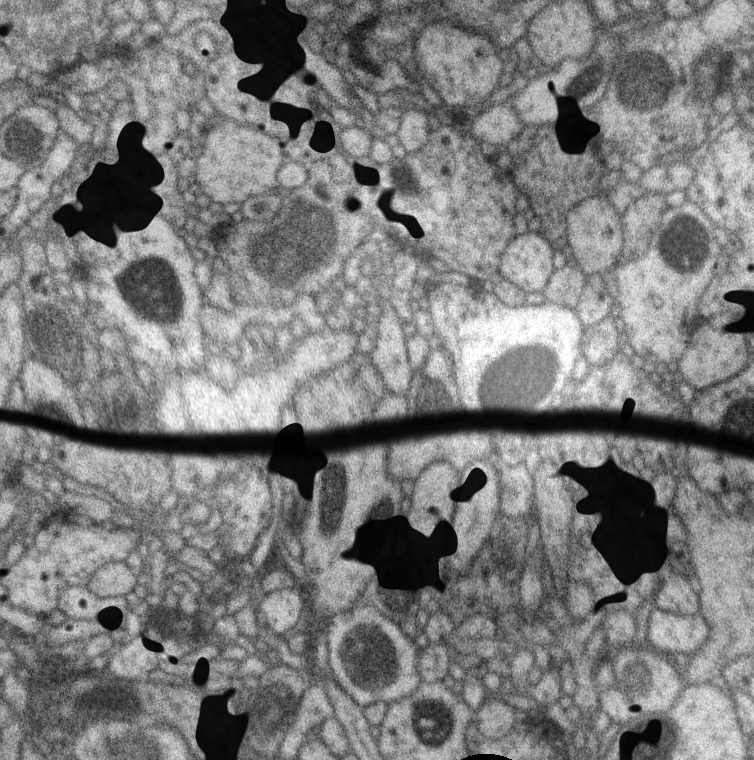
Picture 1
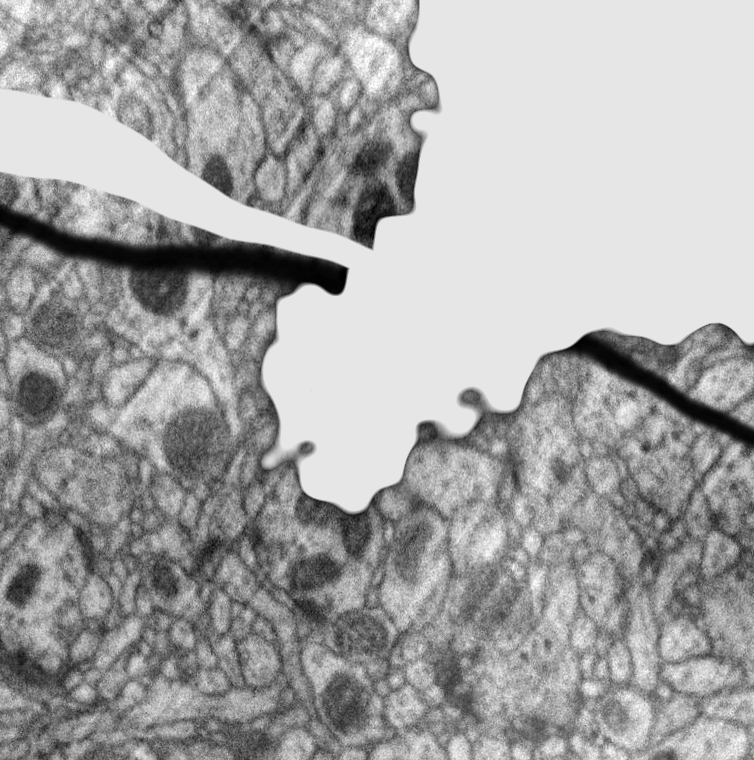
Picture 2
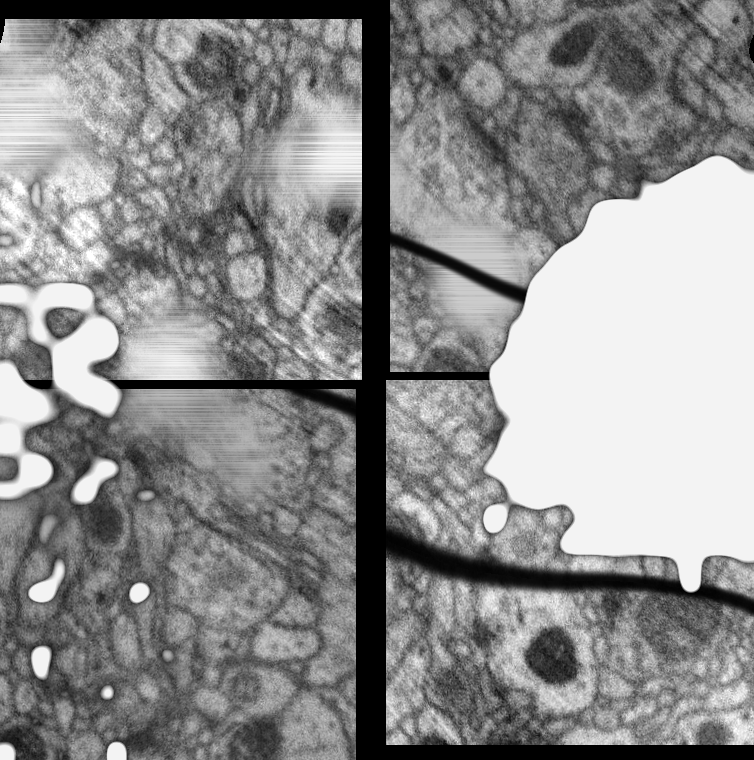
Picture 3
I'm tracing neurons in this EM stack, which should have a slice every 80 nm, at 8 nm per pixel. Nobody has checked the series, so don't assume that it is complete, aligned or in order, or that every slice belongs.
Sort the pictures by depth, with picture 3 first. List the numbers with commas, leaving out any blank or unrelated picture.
3, 1, 2

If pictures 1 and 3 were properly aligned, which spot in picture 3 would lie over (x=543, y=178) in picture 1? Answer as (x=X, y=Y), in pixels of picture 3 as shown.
(x=531, y=156)

